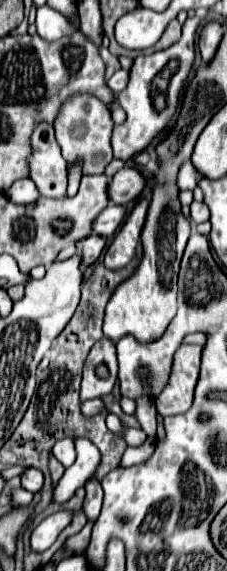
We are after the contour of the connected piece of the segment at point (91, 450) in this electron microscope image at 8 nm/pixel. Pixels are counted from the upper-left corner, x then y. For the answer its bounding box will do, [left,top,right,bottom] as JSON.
[53,438,101,504]

